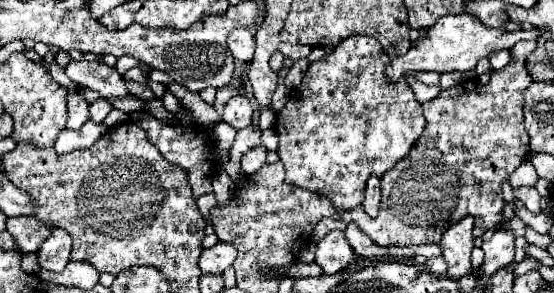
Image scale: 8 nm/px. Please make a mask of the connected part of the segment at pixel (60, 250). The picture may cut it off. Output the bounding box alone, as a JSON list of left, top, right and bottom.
[39,229,71,271]

